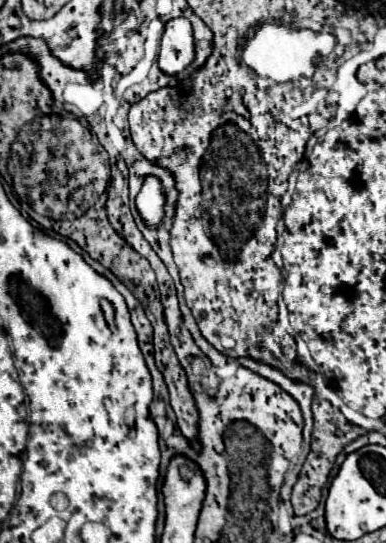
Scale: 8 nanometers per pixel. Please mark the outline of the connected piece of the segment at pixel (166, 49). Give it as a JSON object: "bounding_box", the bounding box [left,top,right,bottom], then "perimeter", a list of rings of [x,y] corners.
{"bounding_box":[158,17,196,77],"perimeter":[[[176,17],[166,23],[162,37],[162,49],[158,57],[158,67],[164,75],[176,77],[196,59],[194,31],[186,17]]]}

